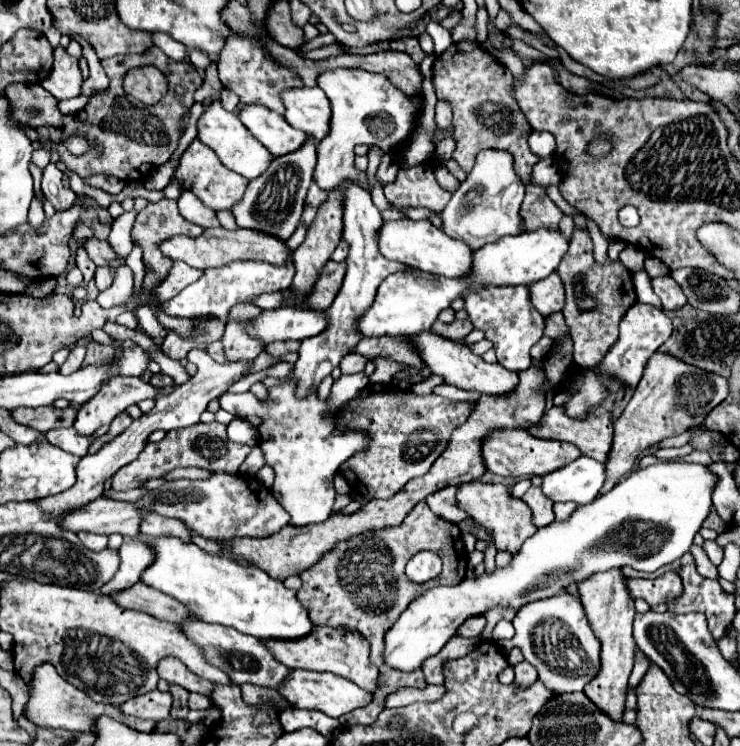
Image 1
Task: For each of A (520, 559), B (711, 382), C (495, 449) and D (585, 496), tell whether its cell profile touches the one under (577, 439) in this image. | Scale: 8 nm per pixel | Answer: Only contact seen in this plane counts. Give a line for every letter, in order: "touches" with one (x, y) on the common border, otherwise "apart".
A: apart
B: touches (611, 442)
C: touches (555, 439)
D: touches (593, 458)

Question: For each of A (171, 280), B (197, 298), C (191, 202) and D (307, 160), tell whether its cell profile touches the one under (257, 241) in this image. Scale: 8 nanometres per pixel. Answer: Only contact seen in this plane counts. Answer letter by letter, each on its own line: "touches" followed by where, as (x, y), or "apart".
A: touches (189, 265)
B: touches (251, 260)
C: touches (212, 227)
D: touches (262, 232)

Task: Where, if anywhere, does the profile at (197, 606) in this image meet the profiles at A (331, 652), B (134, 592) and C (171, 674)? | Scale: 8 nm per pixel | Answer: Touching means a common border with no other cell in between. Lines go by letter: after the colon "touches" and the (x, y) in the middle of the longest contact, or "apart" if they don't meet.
A: touches (292, 640)
B: touches (167, 595)
C: apart

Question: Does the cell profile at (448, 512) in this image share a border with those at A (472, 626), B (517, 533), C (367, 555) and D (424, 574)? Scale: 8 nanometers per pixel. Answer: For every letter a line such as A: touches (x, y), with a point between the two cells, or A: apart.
A: apart
B: touches (459, 504)
C: touches (439, 516)
D: apart

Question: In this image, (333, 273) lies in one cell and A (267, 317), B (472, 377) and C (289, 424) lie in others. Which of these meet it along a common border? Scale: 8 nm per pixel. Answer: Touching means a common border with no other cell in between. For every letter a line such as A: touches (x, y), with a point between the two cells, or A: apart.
A: touches (312, 309)
B: apart
C: apart

